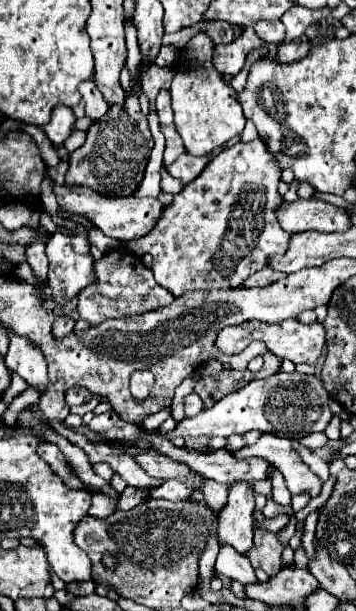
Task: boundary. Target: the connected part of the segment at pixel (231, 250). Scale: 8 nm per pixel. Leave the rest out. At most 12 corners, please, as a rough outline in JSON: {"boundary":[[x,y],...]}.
{"boundary":[[236,143],[126,247],[174,297],[286,253],[280,167]]}

